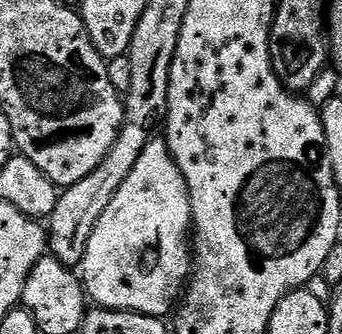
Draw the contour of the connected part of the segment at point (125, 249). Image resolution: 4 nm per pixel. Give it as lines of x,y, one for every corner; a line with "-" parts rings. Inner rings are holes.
153,140
138,156
138,164
118,188
110,208
98,220
94,236
90,236
82,263
87,297
108,310
133,310
155,318
171,315
194,265
191,230
192,205
182,172
168,151
167,141

